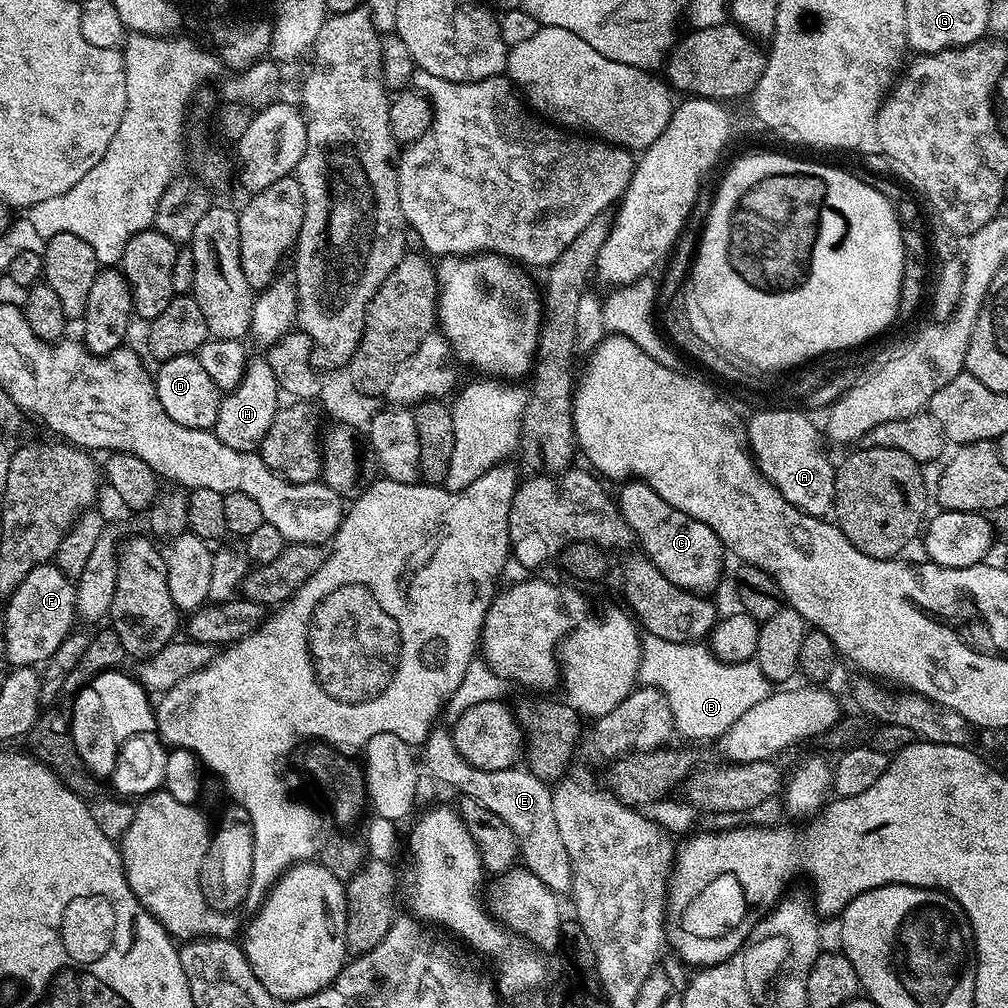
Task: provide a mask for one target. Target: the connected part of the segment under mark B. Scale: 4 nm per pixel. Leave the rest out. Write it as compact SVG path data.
M645 635L640 650L639 683L644 686L655 686L668 697L674 709L674 724L688 736L712 736L718 738L730 726L740 724L745 719L750 706L762 702L773 691L773 681L769 680L764 669L752 658L741 658L734 661L720 660L704 642L679 644L666 638Z

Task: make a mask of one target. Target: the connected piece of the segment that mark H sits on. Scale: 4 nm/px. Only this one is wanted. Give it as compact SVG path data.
M253 359L244 372L240 385L221 399L214 425L215 439L239 452L259 449L262 438L266 438L266 430L270 430L270 422L274 422L281 407L280 396L282 397L282 389L271 363L267 359Z

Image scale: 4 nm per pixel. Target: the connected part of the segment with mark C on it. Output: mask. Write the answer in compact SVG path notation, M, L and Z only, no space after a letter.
M632 478L621 483L619 488L618 505L620 513L632 528L639 546L641 544L644 547L642 549L643 555L651 560L652 565L663 576L670 578L680 588L701 594L707 593L709 591L707 588L712 588L719 582L720 575L724 572L726 549L718 538L718 534L714 534L714 530L710 526L706 526L706 522L694 518L689 512L683 512L674 506L670 506L670 502L666 502L666 498L662 498L662 494L655 492L645 481Z

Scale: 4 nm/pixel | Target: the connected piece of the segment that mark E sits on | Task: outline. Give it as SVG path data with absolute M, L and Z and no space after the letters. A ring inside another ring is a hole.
M434 728L422 751L429 770L442 782L460 790L482 809L500 816L513 830L519 844L520 858L527 870L538 876L557 894L566 894L572 886L572 863L555 821L553 796L547 781L540 780L526 768L513 766L506 770L482 770L462 758L454 746L451 731Z

